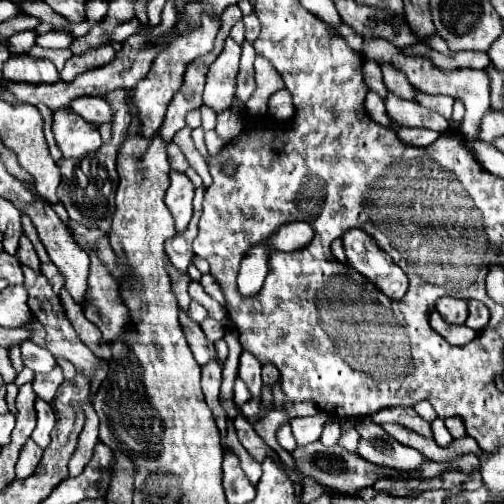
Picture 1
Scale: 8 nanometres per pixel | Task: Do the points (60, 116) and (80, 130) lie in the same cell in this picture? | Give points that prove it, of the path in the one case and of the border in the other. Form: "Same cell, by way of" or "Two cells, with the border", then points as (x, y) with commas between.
Same cell, by way of (65, 133)

